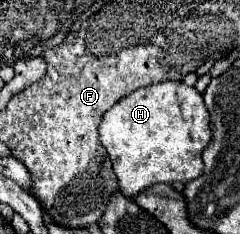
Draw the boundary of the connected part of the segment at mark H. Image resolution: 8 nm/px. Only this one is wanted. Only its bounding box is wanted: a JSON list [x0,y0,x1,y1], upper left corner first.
[99,81,211,197]

